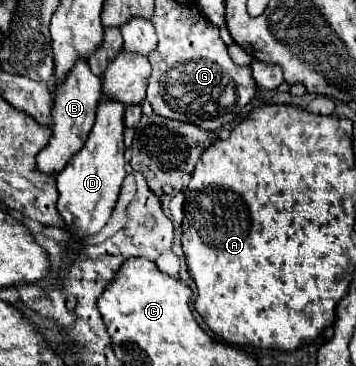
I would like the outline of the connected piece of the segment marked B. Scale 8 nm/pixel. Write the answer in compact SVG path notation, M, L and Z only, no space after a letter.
M81 60L81 64L75 64L73 72L69 72L69 76L65 76L65 80L55 86L53 94L55 94L53 110L51 110L53 136L51 136L47 148L37 154L37 166L49 174L57 174L59 170L63 170L63 166L69 162L69 158L81 150L81 146L85 144L85 140L93 128L95 110L103 96L101 80L97 76L93 76L93 72L87 66L87 60Z

